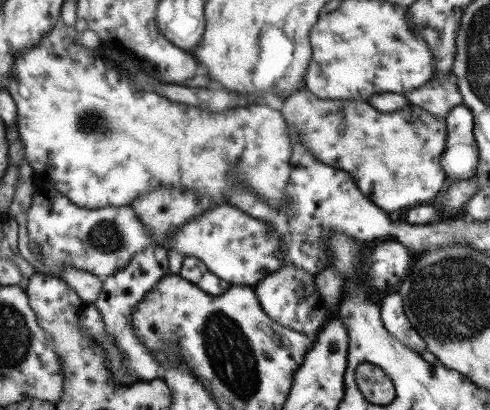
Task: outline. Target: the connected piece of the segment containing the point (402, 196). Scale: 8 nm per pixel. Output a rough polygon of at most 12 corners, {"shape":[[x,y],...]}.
{"shape":[[302,89],[282,116],[386,212],[433,203],[444,117]]}

